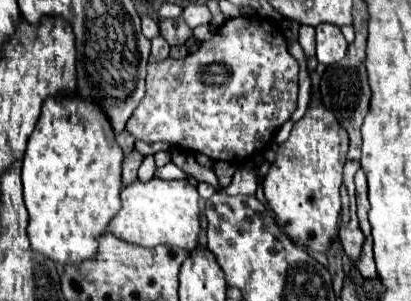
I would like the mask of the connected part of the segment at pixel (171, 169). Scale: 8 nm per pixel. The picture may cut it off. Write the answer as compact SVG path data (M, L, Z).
M168 162L164 168L158 168L156 170L156 176L158 178L166 178L166 180L174 180L174 178L186 178L186 174L174 164L174 162Z

